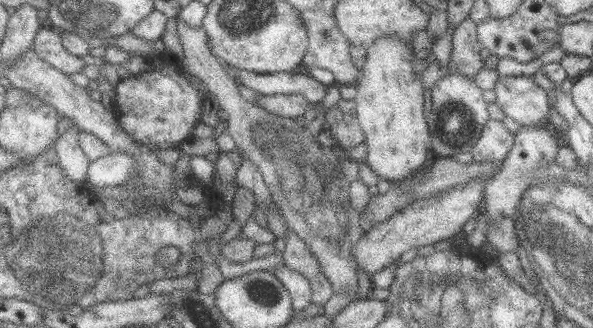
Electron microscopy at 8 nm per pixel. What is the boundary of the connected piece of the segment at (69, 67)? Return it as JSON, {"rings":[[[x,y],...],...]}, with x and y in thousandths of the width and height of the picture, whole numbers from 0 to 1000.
{"rings":[[[71,85],[61,110],[59,149],[73,186],[110,226],[147,223],[147,198],[135,171],[120,165],[106,134],[106,95]]]}

